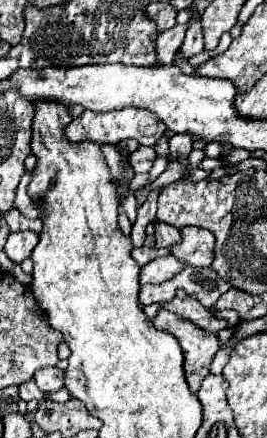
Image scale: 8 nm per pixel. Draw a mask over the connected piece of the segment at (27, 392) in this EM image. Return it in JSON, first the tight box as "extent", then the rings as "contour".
{"extent":[20,381,48,401],"contour":[[[28,381],[28,383],[22,383],[20,385],[20,397],[26,401],[26,399],[48,399],[48,395],[44,393],[44,391],[40,391],[38,387],[36,387],[36,383],[34,381]]]}

